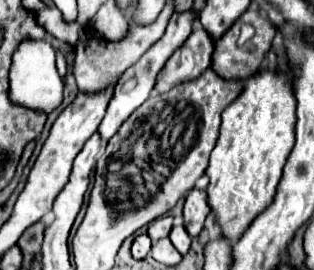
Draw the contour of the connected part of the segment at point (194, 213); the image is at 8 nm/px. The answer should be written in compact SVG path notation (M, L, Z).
M194 188L184 204L184 226L188 230L190 236L198 236L206 216L210 214L210 206L208 206L208 194L204 190Z

